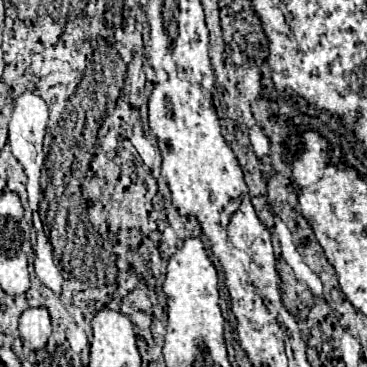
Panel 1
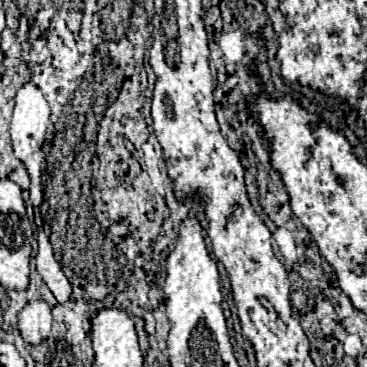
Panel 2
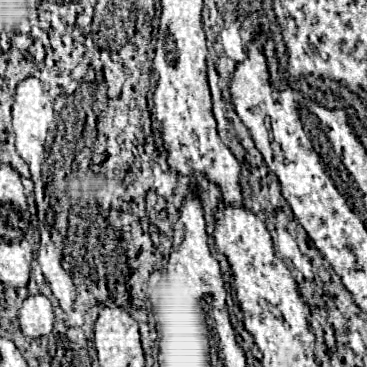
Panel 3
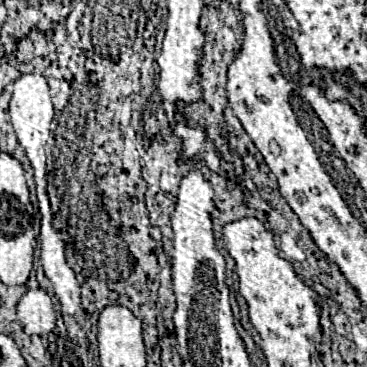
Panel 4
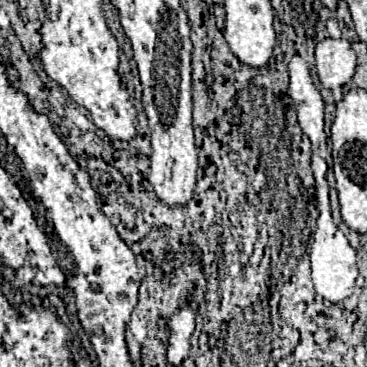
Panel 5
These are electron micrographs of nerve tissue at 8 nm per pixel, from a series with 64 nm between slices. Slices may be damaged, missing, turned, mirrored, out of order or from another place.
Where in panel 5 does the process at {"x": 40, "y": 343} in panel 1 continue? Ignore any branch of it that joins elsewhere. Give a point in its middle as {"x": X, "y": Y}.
{"x": 335, "y": 60}

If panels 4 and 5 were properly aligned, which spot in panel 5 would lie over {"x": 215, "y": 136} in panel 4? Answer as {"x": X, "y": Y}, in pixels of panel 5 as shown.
{"x": 151, "y": 230}

